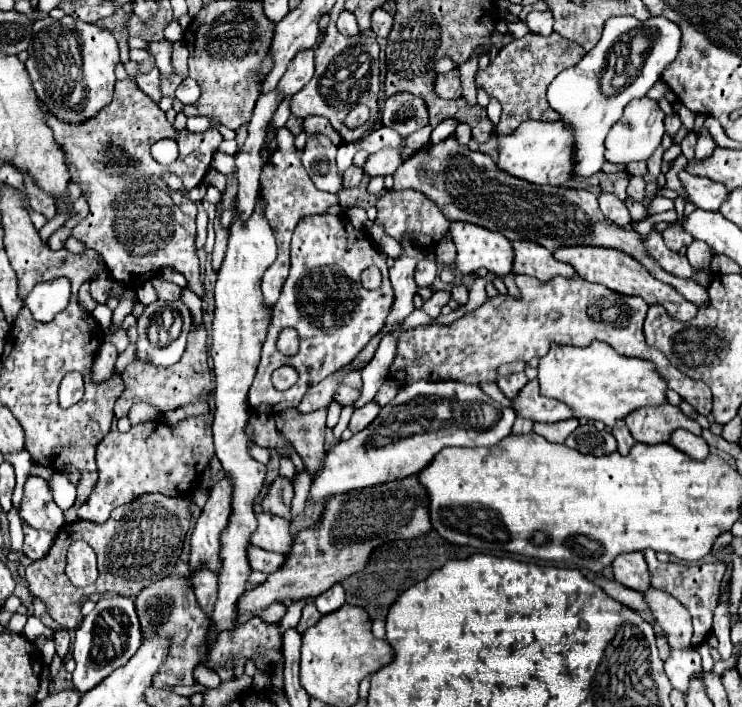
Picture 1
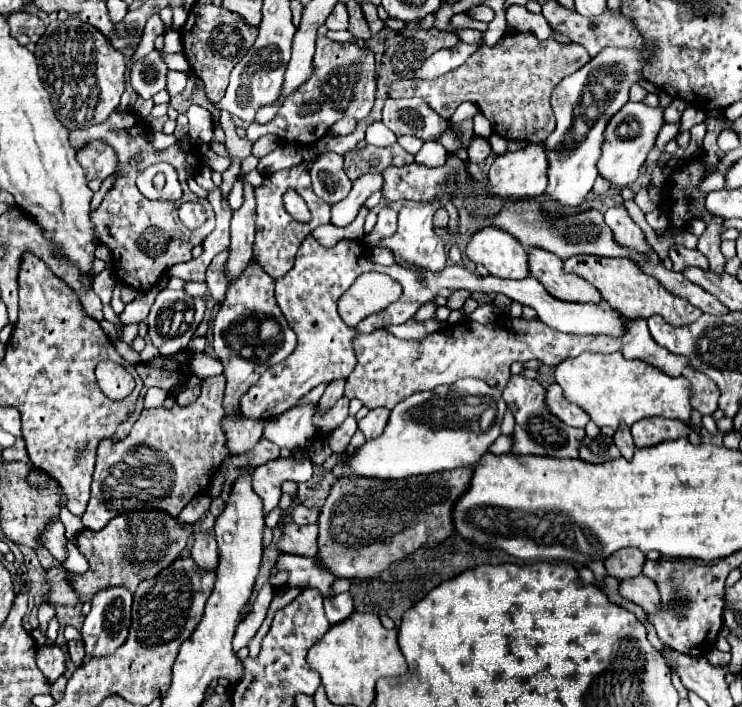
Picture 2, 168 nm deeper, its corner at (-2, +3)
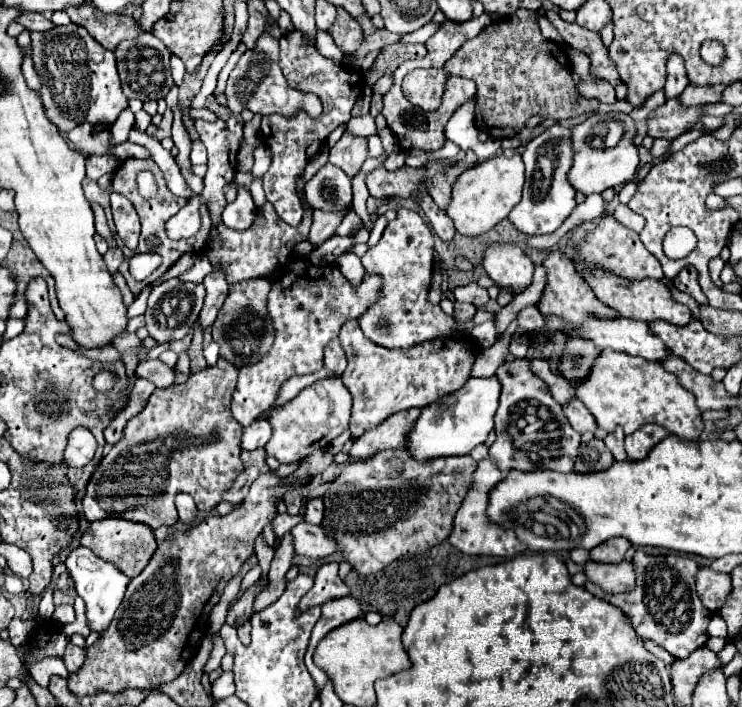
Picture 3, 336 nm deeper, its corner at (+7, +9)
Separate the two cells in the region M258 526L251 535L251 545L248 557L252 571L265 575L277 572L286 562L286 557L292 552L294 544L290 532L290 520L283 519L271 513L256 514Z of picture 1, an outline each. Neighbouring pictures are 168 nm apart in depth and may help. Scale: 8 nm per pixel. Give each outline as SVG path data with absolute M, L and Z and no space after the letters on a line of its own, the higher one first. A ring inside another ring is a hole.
M271 513L256 514L258 526L251 535L251 545L269 552L277 552L285 555L292 552L294 544L293 535L290 532L290 520L283 519Z
M250 546L248 553L252 571L259 571L265 575L271 575L277 572L286 562L286 556L277 553L262 550L256 546Z

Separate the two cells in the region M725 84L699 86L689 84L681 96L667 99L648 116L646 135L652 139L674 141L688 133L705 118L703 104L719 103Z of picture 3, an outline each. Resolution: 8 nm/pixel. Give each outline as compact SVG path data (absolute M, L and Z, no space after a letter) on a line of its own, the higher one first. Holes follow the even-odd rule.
M689 84L684 92L681 93L679 99L683 106L698 106L701 104L719 103L722 97L722 91L726 89L725 84L699 86Z
M667 99L664 105L658 107L648 116L646 135L652 139L674 141L680 135L688 133L705 118L703 104L698 106L683 106L679 99Z

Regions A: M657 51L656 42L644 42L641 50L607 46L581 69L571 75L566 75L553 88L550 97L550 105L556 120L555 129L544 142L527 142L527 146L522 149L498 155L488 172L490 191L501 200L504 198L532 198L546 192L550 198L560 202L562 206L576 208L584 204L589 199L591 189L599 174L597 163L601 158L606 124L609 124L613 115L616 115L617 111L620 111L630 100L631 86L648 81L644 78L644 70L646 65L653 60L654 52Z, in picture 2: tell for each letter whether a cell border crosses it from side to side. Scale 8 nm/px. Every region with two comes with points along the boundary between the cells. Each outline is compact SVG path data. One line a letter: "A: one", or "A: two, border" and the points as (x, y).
A: two, border (544, 142), (545, 153), (548, 158), (546, 191)

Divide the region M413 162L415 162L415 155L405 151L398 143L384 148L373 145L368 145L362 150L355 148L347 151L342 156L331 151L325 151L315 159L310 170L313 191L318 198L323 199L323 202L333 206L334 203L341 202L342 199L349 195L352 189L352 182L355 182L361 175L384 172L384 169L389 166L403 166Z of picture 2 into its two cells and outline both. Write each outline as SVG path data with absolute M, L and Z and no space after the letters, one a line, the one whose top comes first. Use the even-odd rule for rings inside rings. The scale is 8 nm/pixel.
M398 143L384 148L373 145L362 150L355 148L342 156L345 173L352 182L365 173L384 172L389 166L403 166L415 162L415 155L405 151Z
M320 153L311 167L310 176L314 193L332 206L351 192L352 181L345 173L343 156L337 153Z

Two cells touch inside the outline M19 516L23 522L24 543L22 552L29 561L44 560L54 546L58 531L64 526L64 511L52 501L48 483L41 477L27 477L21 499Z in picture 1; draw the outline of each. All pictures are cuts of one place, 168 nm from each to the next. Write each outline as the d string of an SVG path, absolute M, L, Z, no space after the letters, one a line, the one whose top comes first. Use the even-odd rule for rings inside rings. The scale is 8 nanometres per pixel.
M27 477L19 516L22 522L37 530L60 531L64 526L64 511L52 501L48 483L41 477Z
M23 523L24 543L22 552L29 561L44 560L54 546L56 531L37 530Z

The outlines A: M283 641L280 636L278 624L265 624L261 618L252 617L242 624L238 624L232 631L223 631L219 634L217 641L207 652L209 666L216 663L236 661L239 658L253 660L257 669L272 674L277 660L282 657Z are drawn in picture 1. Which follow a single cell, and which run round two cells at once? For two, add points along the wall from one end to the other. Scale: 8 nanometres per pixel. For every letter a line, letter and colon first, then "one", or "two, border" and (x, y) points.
A: one

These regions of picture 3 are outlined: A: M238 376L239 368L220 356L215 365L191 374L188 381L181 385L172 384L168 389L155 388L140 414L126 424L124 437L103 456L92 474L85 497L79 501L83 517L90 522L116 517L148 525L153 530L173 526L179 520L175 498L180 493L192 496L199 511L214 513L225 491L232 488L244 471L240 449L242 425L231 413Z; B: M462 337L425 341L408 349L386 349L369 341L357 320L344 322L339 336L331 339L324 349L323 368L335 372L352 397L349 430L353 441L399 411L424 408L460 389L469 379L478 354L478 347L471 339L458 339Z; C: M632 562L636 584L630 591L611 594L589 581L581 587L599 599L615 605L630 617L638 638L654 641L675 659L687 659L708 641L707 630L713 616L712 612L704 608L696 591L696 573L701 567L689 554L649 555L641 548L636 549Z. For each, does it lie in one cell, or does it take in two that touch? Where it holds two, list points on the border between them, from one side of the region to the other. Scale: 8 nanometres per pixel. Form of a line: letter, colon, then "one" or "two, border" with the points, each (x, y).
A: one
B: two, border (339, 336), (341, 347), (346, 357), (345, 369), (340, 376)
C: one

